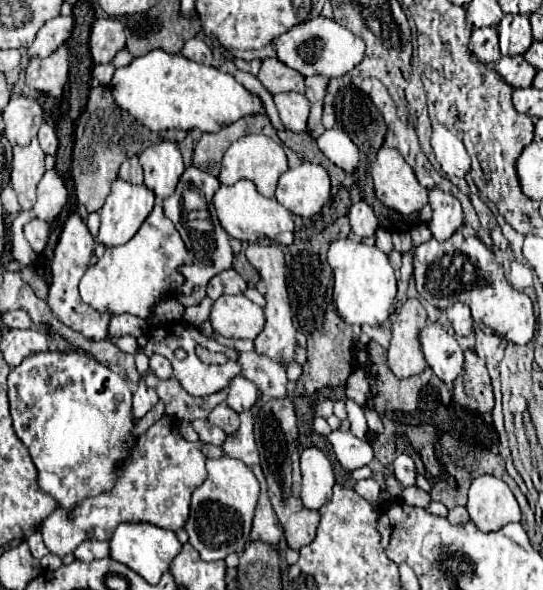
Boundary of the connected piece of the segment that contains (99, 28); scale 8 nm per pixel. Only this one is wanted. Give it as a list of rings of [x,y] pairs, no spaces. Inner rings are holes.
[[[97,19],[91,29],[89,49],[93,55],[93,63],[111,63],[117,51],[125,47],[125,27],[113,19]]]

